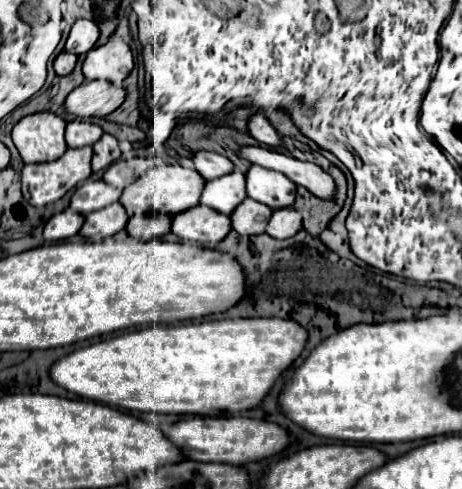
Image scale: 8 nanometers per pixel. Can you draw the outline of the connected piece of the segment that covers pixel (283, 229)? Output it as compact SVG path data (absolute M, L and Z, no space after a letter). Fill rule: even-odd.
M277 208L273 210L271 218L269 218L269 226L267 226L267 234L277 238L277 240L285 240L295 236L301 230L301 214L293 208Z

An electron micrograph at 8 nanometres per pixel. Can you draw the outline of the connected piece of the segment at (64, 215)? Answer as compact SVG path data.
M63 210L47 220L43 236L47 242L59 242L59 240L71 238L79 232L83 222L85 222L85 218L81 214L77 214L73 210Z

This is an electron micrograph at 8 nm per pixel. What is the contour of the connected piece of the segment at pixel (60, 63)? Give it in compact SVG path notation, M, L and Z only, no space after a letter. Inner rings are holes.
M61 52L61 54L55 58L53 66L55 66L55 72L57 72L59 76L65 76L65 74L71 74L71 72L73 72L75 62L77 62L77 56L75 56L75 54L71 54L71 52Z

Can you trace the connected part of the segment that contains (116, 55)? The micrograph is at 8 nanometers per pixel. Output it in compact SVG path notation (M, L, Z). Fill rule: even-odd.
M109 40L103 46L89 50L83 62L83 74L87 80L109 80L121 84L133 70L131 48L121 40Z

